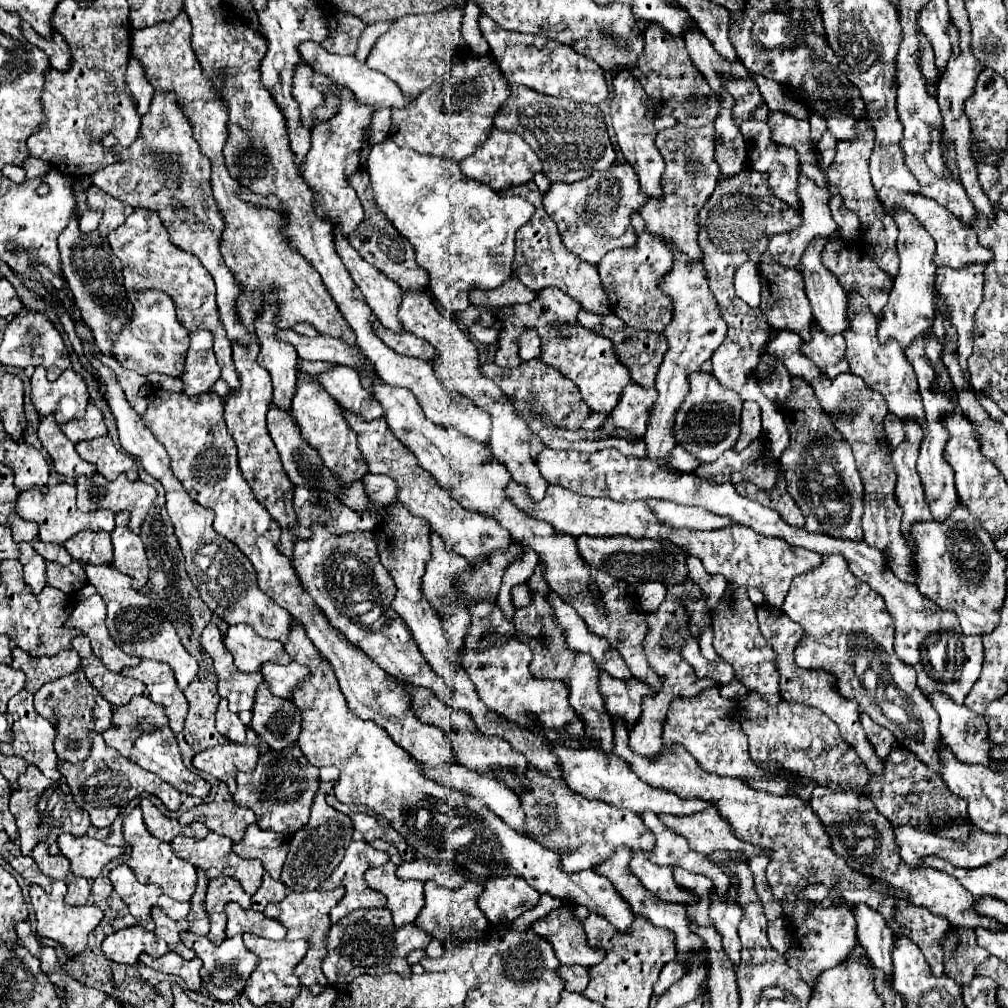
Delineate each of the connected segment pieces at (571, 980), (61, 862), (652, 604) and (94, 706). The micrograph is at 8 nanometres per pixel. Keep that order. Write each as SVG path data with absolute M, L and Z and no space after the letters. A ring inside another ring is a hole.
M578 964L560 966L558 976L566 980L566 990L570 990L570 992L584 992L584 988L588 986L588 980L590 980L588 968L578 966Z
M38 844L38 846L32 850L32 858L34 858L34 862L38 864L38 868L40 868L48 878L52 878L52 880L64 880L66 884L74 882L74 874L70 874L66 858L62 858L62 854L50 856L46 844Z
M639 582L637 584L638 602L642 609L651 613L662 604L666 595L666 587L661 582Z
M78 668L74 674L68 674L66 678L60 678L58 682L48 682L48 686L42 686L42 690L38 690L34 694L34 706L36 712L40 716L46 716L52 726L56 728L56 754L60 760L66 760L66 752L64 752L64 740L68 734L80 736L82 740L88 740L90 730L102 734L104 730L110 728L110 720L112 720L112 706L100 698L100 694L94 690L94 686L90 686L90 682L86 682L86 676L82 674L82 668ZM54 716L60 722L54 722Z

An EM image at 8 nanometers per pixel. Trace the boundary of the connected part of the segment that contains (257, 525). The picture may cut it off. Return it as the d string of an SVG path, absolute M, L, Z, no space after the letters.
M154 390L154 394L148 396L148 408L140 418L144 426L152 430L152 434L168 450L172 460L172 472L182 482L190 498L196 504L214 510L214 530L234 542L254 564L258 574L258 588L278 606L286 608L296 620L302 622L312 644L330 662L348 708L362 720L378 722L378 726L382 726L390 734L390 738L420 764L428 768L434 768L436 764L456 764L458 758L450 734L438 730L436 726L426 726L418 722L410 712L404 688L392 678L388 678L388 674L370 656L366 656L362 650L350 644L338 630L334 630L324 618L322 610L314 606L314 600L306 594L306 590L302 590L302 584L298 582L290 558L286 558L278 550L278 524L254 498L248 482L244 480L238 468L236 444L234 438L230 438L222 418L224 404L226 400L214 392L188 398L184 392Z

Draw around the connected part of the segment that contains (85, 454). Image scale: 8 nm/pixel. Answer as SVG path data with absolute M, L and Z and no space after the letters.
M108 436L94 438L90 442L80 442L76 444L76 450L82 460L94 464L98 468L98 474L102 474L110 482L116 480L118 474L126 474L130 480L138 480L134 456L124 450L118 450Z

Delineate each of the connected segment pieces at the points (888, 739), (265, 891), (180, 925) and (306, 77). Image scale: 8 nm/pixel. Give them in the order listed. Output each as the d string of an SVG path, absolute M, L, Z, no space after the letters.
M866 714L860 716L860 722L862 722L864 732L868 734L868 740L874 746L878 758L882 758L884 752L886 752L886 758L888 758L888 754L894 750L894 746L898 746L898 740L890 734L890 730L884 730L882 726L874 724Z
M264 874L264 882L258 888L258 892L252 896L252 908L256 912L262 912L270 902L278 902L286 896L286 886L280 880L272 880L268 874Z
M158 908L152 910L152 920L156 922L154 934L156 934L160 940L164 940L166 944L170 944L170 946L174 946L176 942L180 942L180 932L188 930L188 926L190 926L190 914L188 914L186 920L174 922L174 920L170 920L170 918L168 918L162 910L158 910Z
M300 64L300 66L296 68L296 72L294 72L294 90L292 90L296 102L300 104L302 122L304 122L304 126L308 126L308 128L314 126L312 114L314 114L314 110L322 104L322 94L312 88L310 78L312 78L312 68L310 68L308 64Z

